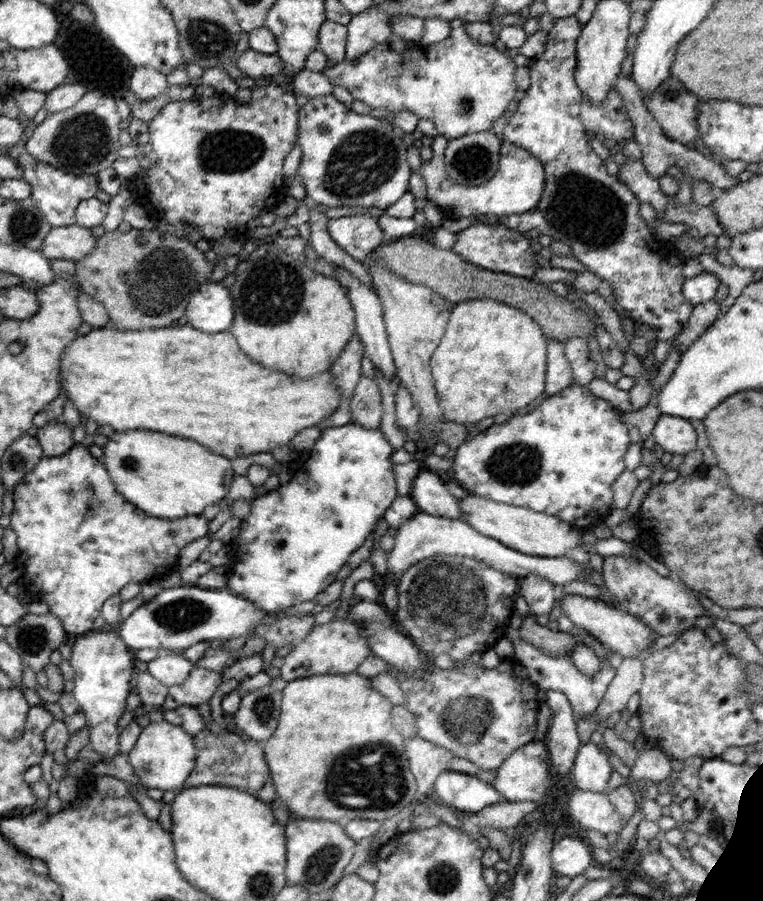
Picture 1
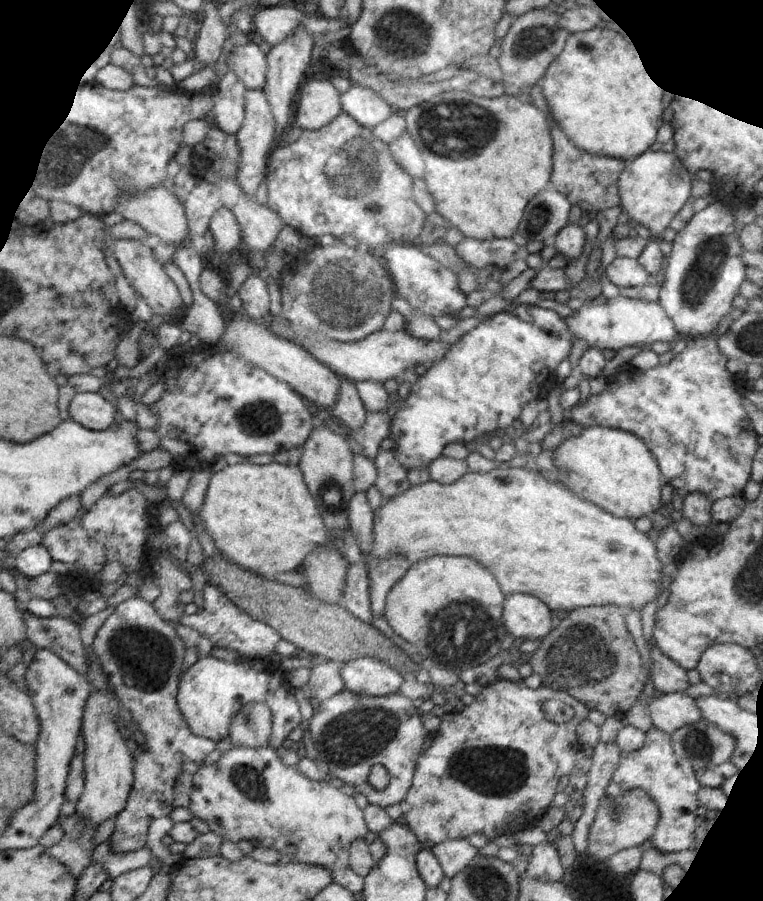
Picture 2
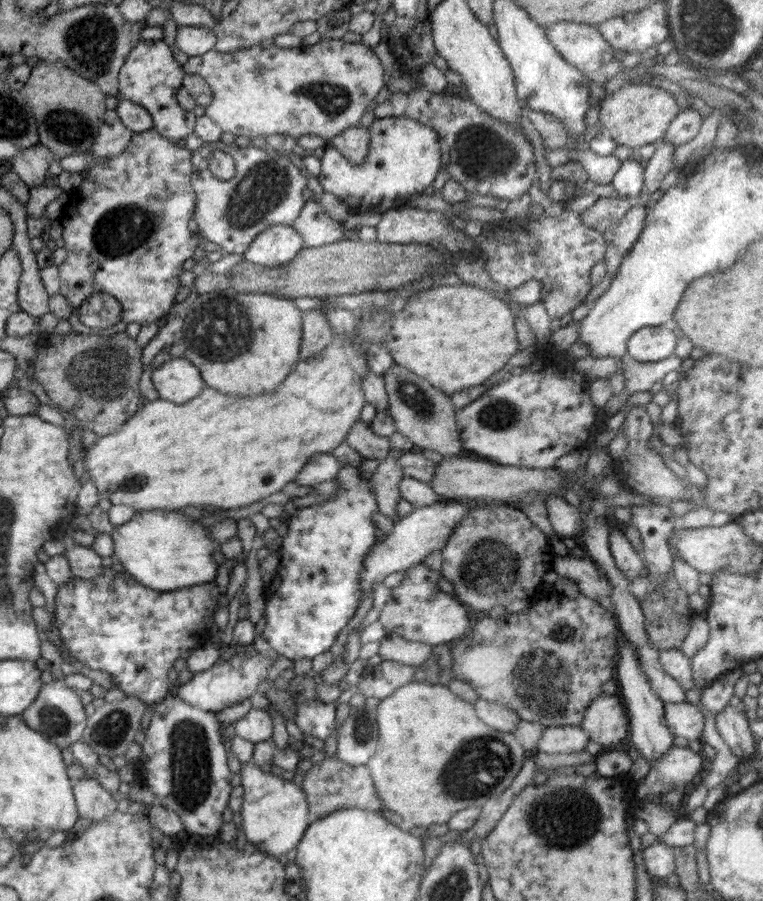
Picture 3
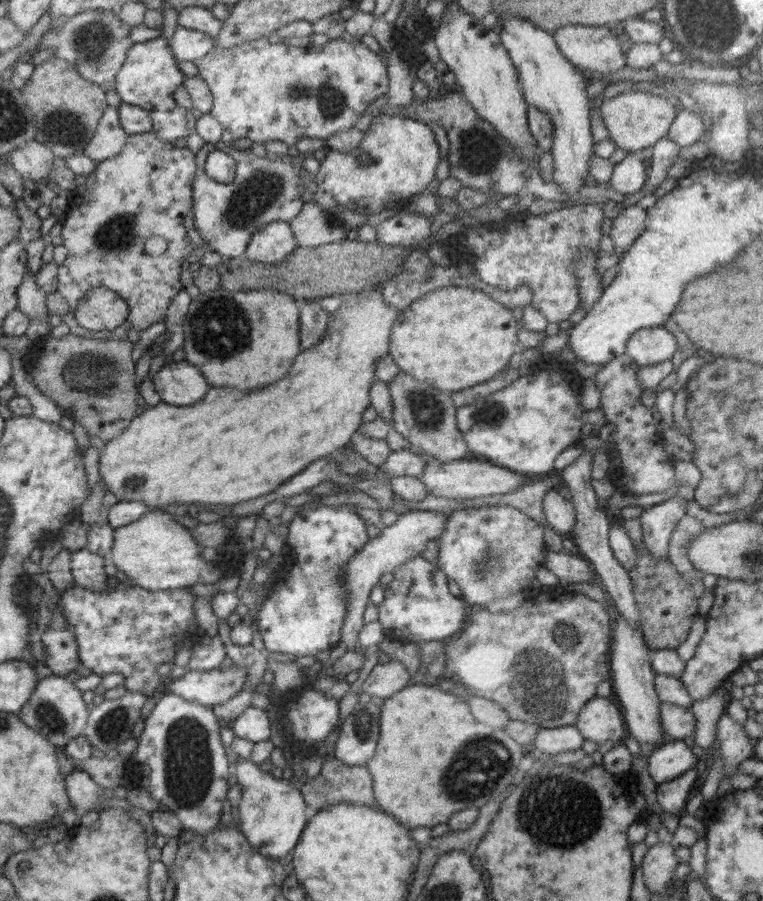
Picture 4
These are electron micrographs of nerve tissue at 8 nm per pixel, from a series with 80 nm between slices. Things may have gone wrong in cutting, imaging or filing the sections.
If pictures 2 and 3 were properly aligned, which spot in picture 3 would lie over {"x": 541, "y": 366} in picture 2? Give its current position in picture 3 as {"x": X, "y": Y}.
{"x": 285, "y": 603}

